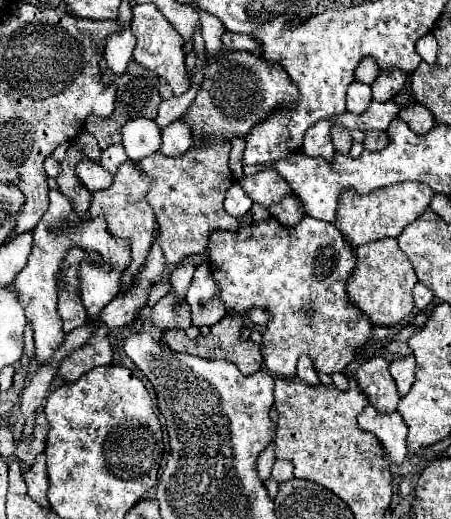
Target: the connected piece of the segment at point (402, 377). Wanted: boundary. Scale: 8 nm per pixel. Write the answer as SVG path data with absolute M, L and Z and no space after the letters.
M405 356L405 358L393 360L389 364L389 372L391 372L393 380L397 382L399 394L405 396L409 392L409 388L413 386L413 380L415 380L415 358L413 356Z

